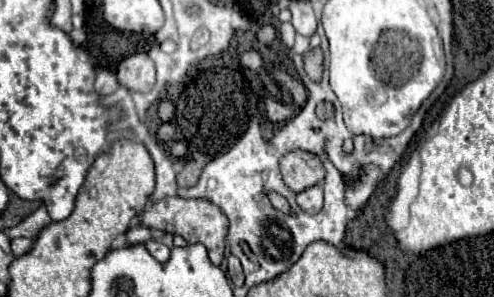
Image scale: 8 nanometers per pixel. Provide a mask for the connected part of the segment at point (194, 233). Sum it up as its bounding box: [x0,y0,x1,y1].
[139,197,229,265]

